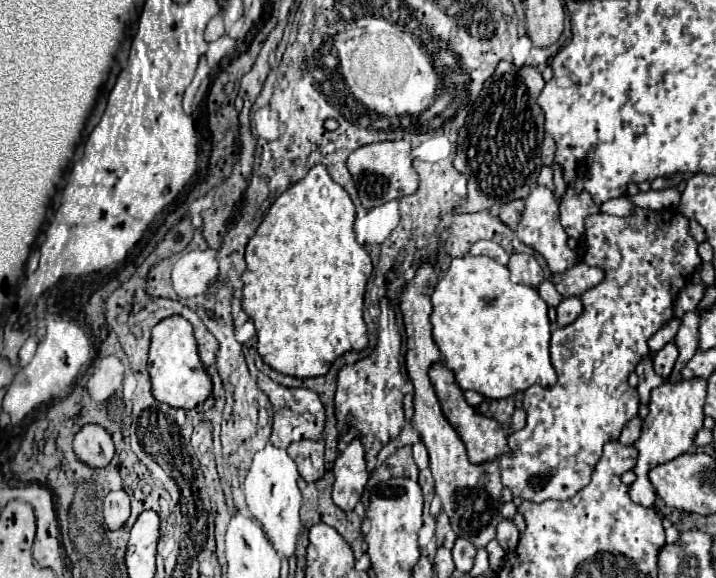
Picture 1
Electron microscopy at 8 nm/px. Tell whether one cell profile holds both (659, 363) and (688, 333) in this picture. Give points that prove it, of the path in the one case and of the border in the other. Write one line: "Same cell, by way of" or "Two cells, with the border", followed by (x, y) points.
Two cells, with the border (668, 380), (679, 355), (678, 346), (674, 343), (674, 340)

